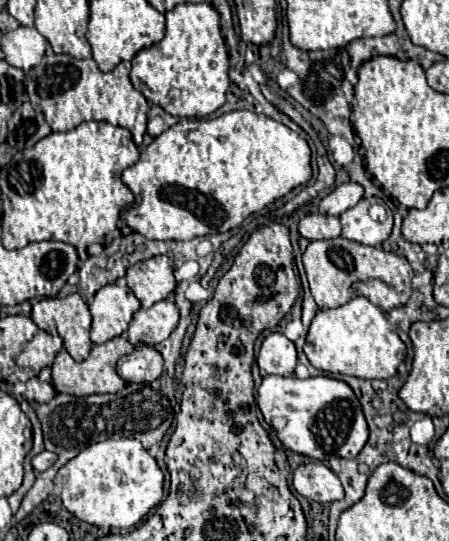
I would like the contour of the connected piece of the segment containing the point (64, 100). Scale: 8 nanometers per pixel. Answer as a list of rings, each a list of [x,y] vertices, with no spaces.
[[[45,54],[41,64],[27,72],[27,94],[30,103],[39,100],[47,124],[53,132],[67,132],[85,120],[105,120],[113,126],[129,128],[137,146],[147,132],[149,104],[145,96],[129,82],[129,70],[121,62],[111,72],[101,72],[95,60],[75,60],[67,54]]]

